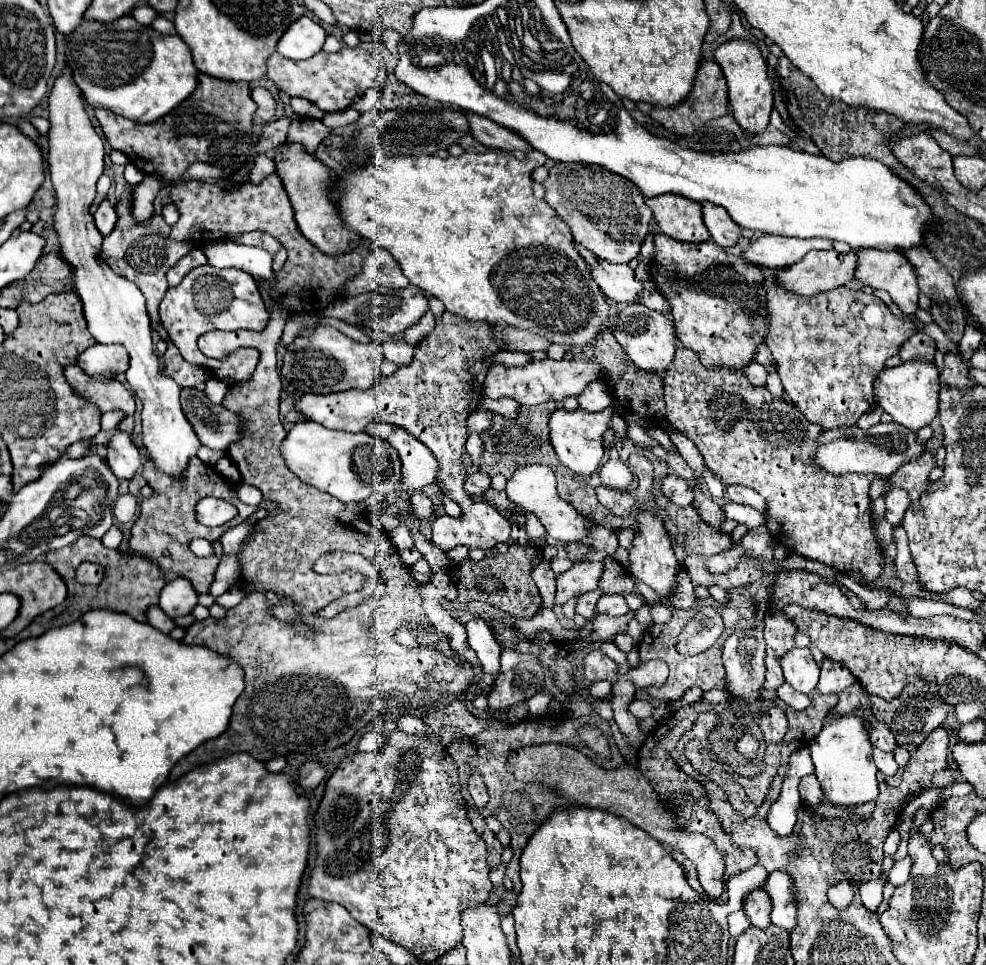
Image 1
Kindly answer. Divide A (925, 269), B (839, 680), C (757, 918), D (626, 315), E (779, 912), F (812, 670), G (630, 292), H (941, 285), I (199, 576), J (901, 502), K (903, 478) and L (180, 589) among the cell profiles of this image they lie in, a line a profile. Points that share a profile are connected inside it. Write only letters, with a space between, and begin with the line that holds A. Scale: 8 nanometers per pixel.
A H
B
C
D
E
F
G
I
J
K
L

